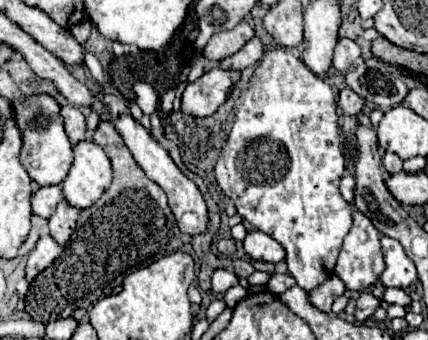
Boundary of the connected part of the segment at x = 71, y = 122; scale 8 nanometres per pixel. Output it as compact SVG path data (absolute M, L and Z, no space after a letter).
M64 106L62 108L62 118L64 118L64 128L66 128L66 134L70 138L72 144L78 144L82 140L88 138L88 128L86 128L86 120L82 116L82 112L74 106Z

